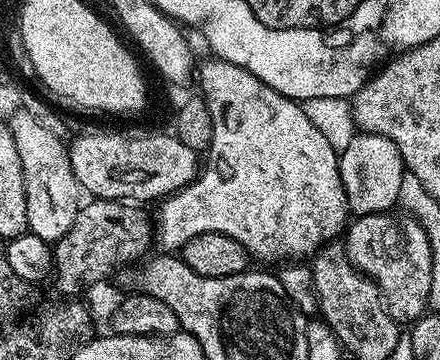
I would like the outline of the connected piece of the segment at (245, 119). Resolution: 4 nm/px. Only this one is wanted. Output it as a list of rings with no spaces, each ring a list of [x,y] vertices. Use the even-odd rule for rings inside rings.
[[[208,57],[208,60],[201,62],[198,67],[198,79],[200,75],[200,89],[198,89],[199,94],[203,96],[203,99],[205,102],[208,103],[209,111],[210,111],[210,117],[213,118],[213,140],[210,141],[210,145],[206,152],[206,158],[208,160],[203,160],[202,163],[202,170],[197,174],[196,178],[192,180],[191,183],[188,183],[181,189],[181,191],[176,192],[175,195],[170,195],[167,198],[163,200],[159,204],[160,212],[155,213],[154,215],[154,239],[155,242],[159,245],[160,242],[160,248],[159,250],[164,253],[176,253],[179,252],[185,245],[186,241],[190,241],[190,237],[198,237],[202,233],[210,233],[213,231],[214,233],[226,233],[226,237],[234,237],[234,241],[238,241],[240,244],[242,244],[246,250],[248,250],[249,256],[253,260],[256,259],[280,259],[279,261],[300,261],[303,260],[305,257],[303,255],[306,255],[306,257],[312,257],[316,254],[316,252],[323,247],[325,244],[329,244],[333,241],[339,240],[341,236],[345,234],[346,228],[350,222],[350,212],[349,207],[347,203],[347,197],[346,197],[346,191],[343,189],[342,185],[342,177],[340,176],[339,171],[339,163],[340,163],[340,156],[339,154],[336,154],[334,149],[330,147],[330,141],[326,141],[326,138],[322,137],[321,130],[318,129],[316,125],[312,121],[310,121],[309,117],[306,117],[306,113],[304,112],[303,106],[297,100],[295,99],[288,99],[285,95],[282,93],[278,93],[271,87],[270,85],[266,85],[263,83],[262,80],[260,80],[258,77],[254,77],[254,73],[250,73],[246,69],[242,69],[238,65],[234,65],[233,63],[227,63],[224,59],[217,59],[215,57]]]

